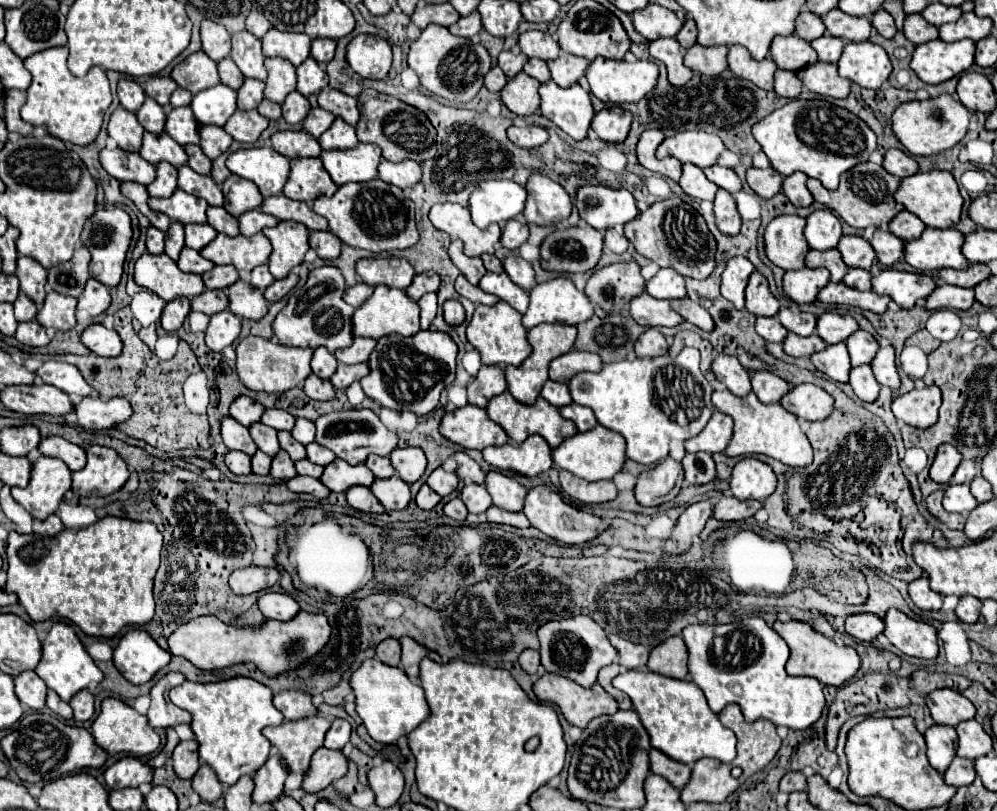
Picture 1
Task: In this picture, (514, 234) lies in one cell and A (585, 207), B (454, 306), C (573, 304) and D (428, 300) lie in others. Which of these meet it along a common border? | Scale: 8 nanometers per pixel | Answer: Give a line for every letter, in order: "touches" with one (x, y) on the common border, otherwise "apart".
A: apart
B: apart
C: apart
D: apart

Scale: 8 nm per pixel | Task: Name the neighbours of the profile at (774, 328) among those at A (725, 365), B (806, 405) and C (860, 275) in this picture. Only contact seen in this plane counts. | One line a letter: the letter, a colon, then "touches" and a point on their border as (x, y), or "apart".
A: apart
B: apart
C: apart

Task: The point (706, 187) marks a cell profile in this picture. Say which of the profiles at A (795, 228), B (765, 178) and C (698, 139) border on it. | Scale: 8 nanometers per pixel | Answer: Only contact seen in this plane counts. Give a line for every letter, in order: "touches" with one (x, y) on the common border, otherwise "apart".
A: apart
B: apart
C: touches (694, 164)

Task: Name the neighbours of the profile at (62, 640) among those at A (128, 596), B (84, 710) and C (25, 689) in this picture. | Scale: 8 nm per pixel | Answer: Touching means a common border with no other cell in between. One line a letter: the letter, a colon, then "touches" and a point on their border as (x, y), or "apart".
A: touches (65, 620)
B: touches (78, 691)
C: touches (41, 678)

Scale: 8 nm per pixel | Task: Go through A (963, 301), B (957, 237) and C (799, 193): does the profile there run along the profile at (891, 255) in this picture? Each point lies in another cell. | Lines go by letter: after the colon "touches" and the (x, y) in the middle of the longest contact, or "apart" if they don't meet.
A: apart
B: touches (904, 250)
C: apart

